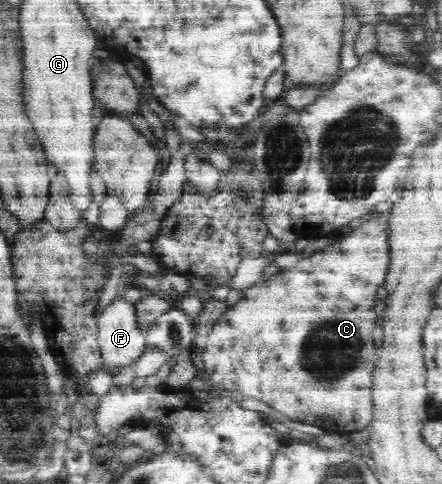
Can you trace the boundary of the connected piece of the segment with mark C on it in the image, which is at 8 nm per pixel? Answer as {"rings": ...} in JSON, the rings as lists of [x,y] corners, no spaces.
{"rings":[[[386,214],[376,215],[376,218],[367,218],[355,226],[355,230],[342,236],[337,241],[327,245],[325,249],[316,252],[309,257],[297,259],[295,265],[289,269],[281,269],[275,275],[265,277],[264,274],[247,289],[243,290],[243,297],[233,306],[221,314],[221,317],[205,333],[206,347],[201,353],[204,361],[204,371],[209,376],[209,383],[223,391],[239,391],[245,397],[253,397],[277,411],[287,415],[293,421],[315,425],[327,432],[339,433],[339,435],[353,434],[363,430],[372,422],[372,383],[374,367],[380,344],[373,338],[375,329],[375,312],[373,310],[377,299],[377,288],[384,283],[384,275],[389,261],[389,249],[387,243],[387,218]]]}

